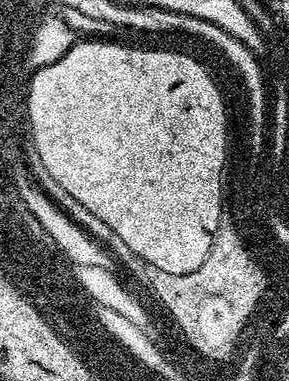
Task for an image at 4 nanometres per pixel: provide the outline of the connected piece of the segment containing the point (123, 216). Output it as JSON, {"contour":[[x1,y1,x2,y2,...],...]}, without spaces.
{"contour":[[87,38,83,42,84,44,82,42,74,43,59,61,40,67,35,72,36,76,32,78,31,85,26,85,26,123,29,125,29,136,37,141,39,152,43,152,42,165,49,170,50,174,55,175,55,180,59,180,62,189,74,194,79,201,83,201,83,204,87,204,87,208,91,208,91,212,99,212,99,216,103,216,103,220,107,220,107,224,111,224,111,228,115,228,115,232,119,232,119,236,123,236,123,240,127,240,127,244,131,244,131,248,135,248,135,252,143,252,143,256,147,256,147,260,153,262,153,266,165,270,165,274,189,274,193,270,197,270,197,266,201,266,201,262,205,262,205,258,209,258,209,250,213,246,213,238,218,228,218,219,221,218,224,189,223,172,229,167,229,160,227,160,227,104,223,101,223,92,215,85,214,78,207,73,206,66,201,61,186,56,183,52,162,52,159,48,126,48,123,44,109,44,113,42,104,42,99,38]]}

